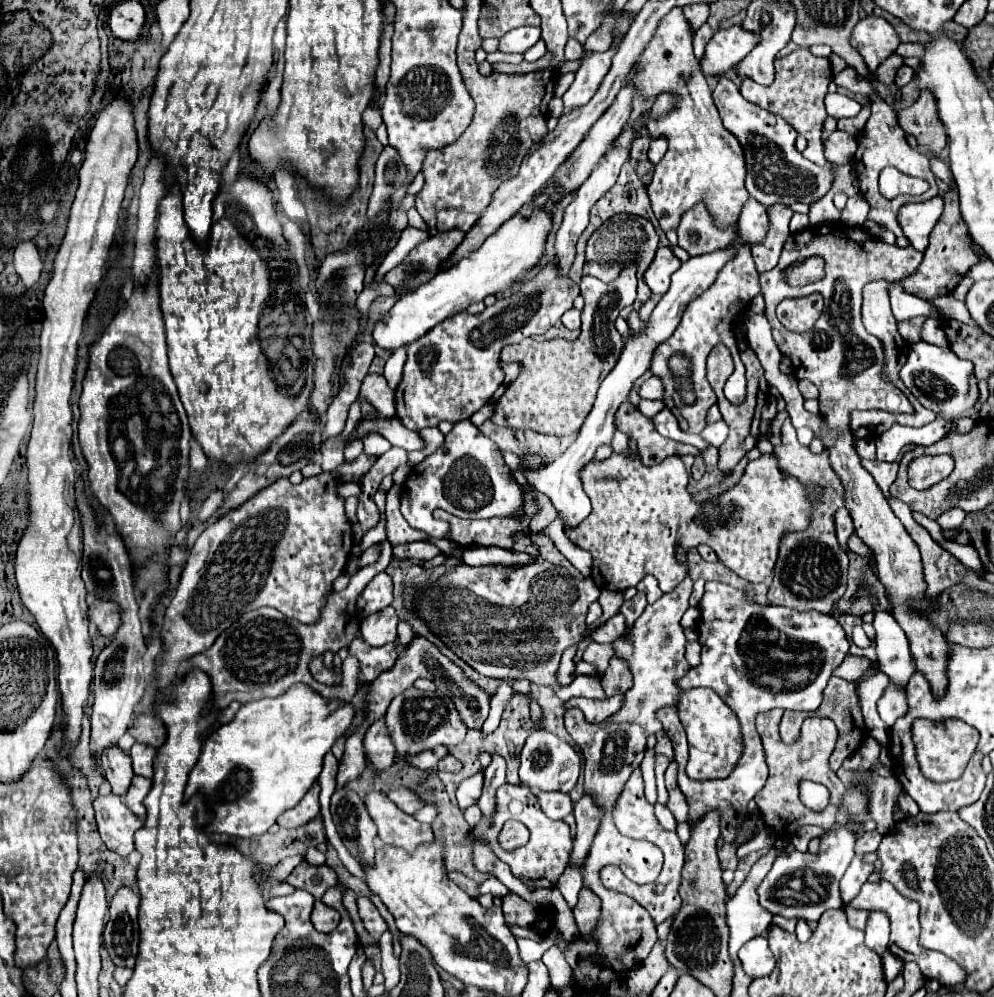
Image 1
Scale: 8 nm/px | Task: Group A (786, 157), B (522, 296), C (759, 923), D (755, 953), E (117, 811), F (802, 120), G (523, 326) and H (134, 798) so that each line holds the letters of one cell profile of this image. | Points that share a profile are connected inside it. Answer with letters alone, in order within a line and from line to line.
A
B G
C
D
E
F
H

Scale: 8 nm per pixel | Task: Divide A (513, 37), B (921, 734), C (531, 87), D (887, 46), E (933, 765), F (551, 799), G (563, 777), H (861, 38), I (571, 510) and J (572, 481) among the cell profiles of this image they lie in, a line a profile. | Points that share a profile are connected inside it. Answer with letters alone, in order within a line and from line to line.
A
B E
C
D H
F
G
I J

